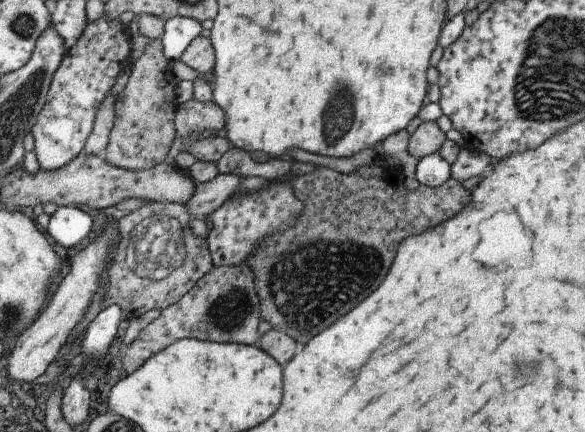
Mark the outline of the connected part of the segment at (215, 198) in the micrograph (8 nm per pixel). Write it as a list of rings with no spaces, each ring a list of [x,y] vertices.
[[[176,163],[173,167],[178,173],[192,181],[193,193],[185,205],[190,218],[196,216],[204,219],[206,215],[230,198],[238,188],[241,177],[245,178],[235,174],[218,174],[209,181],[198,182],[193,180],[188,169],[179,168]]]

